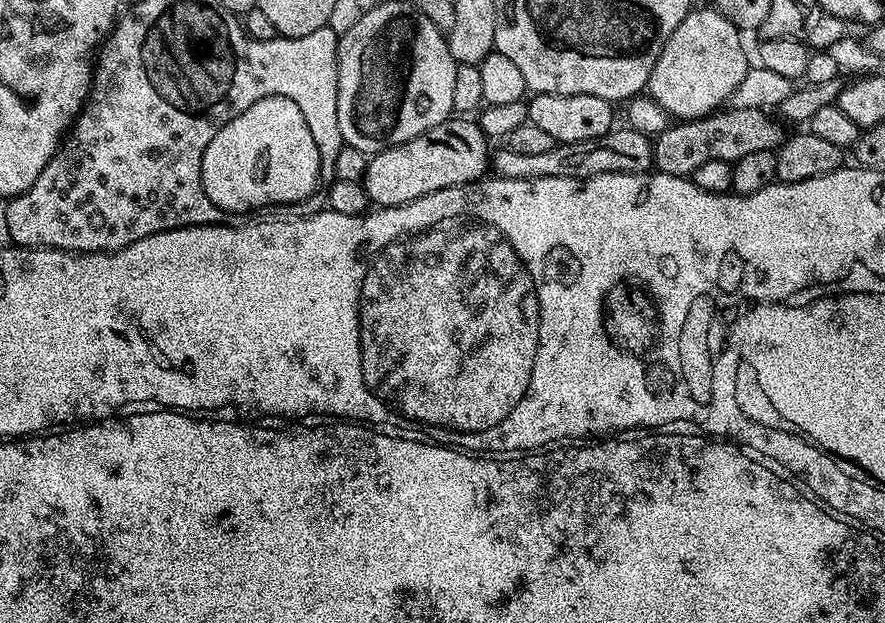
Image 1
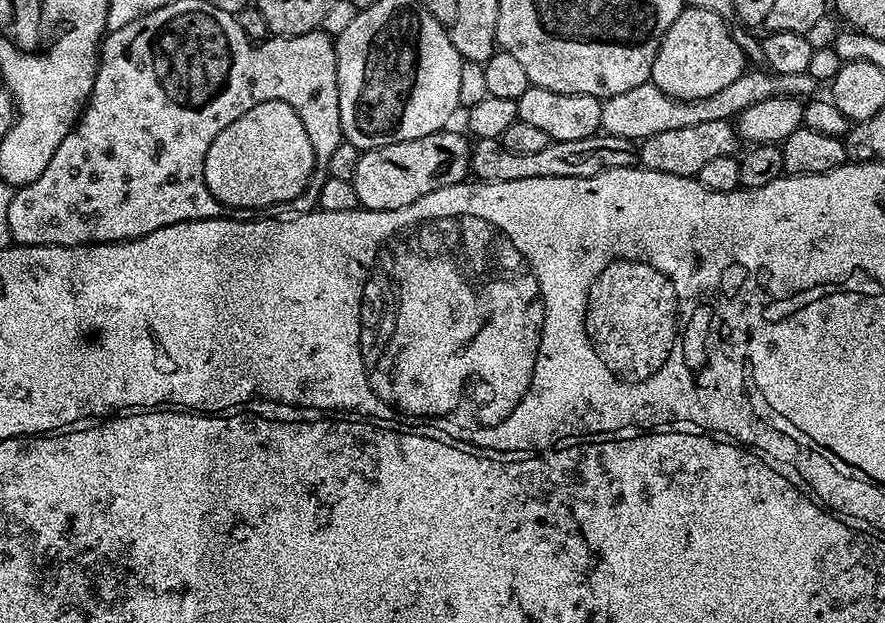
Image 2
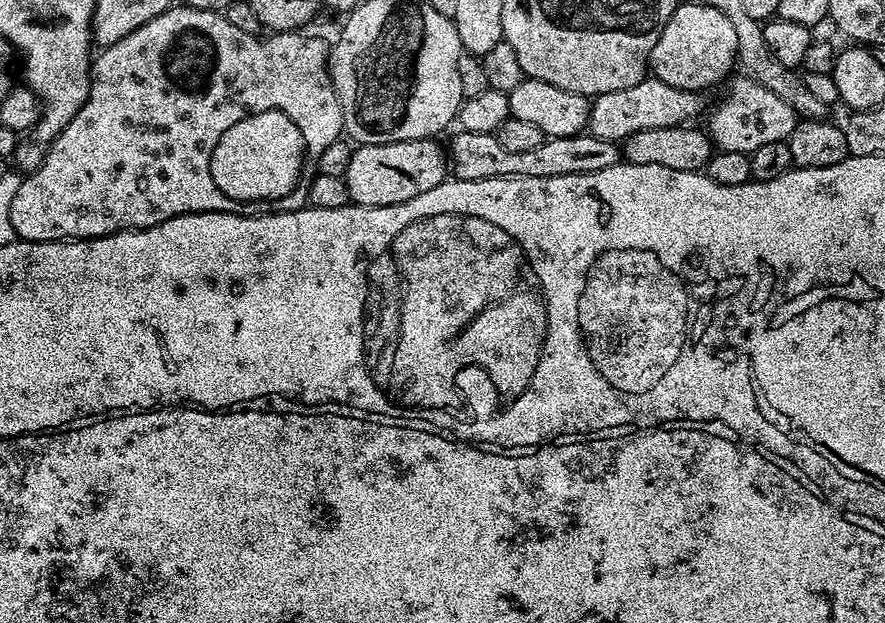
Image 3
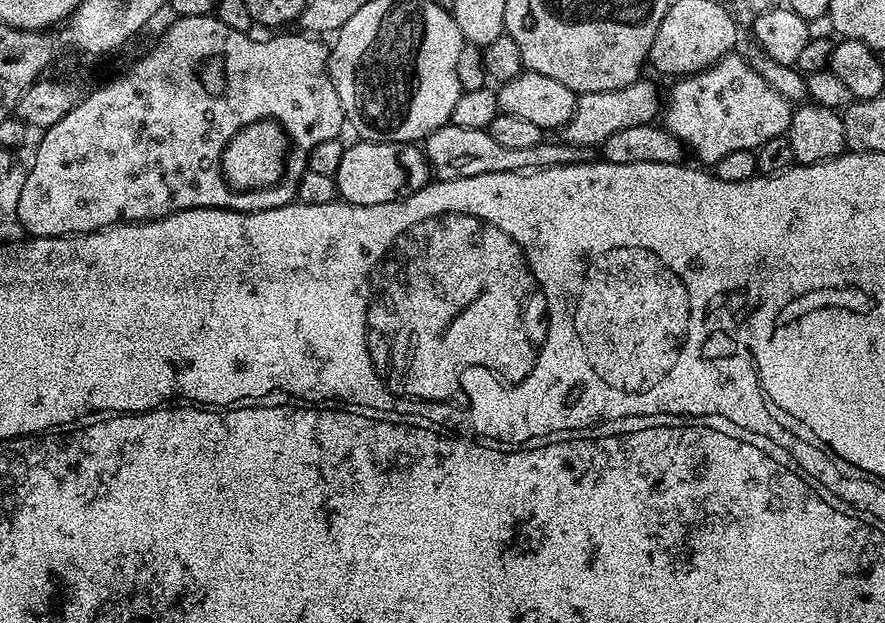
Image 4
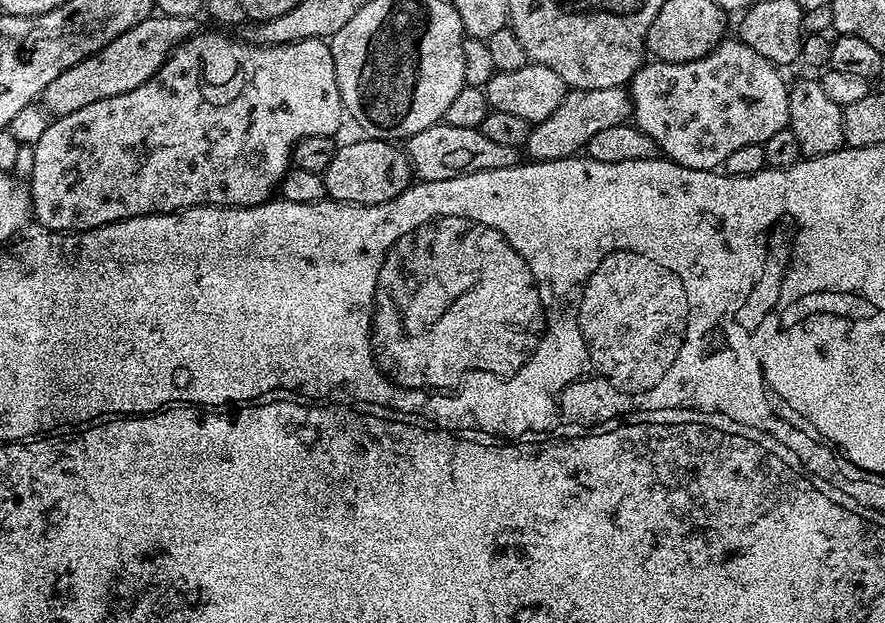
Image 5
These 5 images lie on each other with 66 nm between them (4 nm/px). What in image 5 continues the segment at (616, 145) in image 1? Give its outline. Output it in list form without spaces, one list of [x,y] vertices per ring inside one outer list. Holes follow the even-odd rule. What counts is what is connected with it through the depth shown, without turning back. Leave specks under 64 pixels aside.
[[[443,122],[408,137],[406,151],[415,179],[426,182],[442,182],[446,178],[474,174],[482,170],[502,170],[506,166],[521,163],[522,160],[521,149],[494,142],[486,138],[486,134],[482,134],[479,128],[450,126]]]

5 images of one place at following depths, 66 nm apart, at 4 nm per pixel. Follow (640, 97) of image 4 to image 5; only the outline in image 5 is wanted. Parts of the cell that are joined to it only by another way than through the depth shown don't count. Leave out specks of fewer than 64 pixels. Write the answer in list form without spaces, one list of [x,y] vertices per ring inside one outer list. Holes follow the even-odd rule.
[[[573,88],[564,101],[542,122],[531,125],[526,145],[529,161],[561,160],[575,156],[587,149],[590,138],[610,126],[625,123],[632,115],[632,97],[624,88]]]

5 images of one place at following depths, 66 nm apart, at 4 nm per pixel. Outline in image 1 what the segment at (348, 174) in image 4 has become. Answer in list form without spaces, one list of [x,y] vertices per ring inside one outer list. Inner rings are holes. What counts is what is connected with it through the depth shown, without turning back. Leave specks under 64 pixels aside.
[[[449,118],[404,144],[375,153],[369,159],[362,183],[373,205],[381,208],[402,206],[406,202],[414,202],[414,198],[434,194],[434,190],[475,184],[489,171],[488,147],[490,141],[475,119]]]

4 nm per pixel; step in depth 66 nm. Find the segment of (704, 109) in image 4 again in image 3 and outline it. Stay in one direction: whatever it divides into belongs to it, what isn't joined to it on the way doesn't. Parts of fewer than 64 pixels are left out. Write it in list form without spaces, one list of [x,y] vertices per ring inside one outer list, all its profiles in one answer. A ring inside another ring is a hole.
[[[736,75],[731,77],[732,85],[728,93],[717,102],[712,117],[711,112],[707,117],[706,131],[713,145],[719,150],[738,150],[751,154],[758,150],[758,146],[766,146],[766,142],[787,140],[798,122],[796,111],[782,102],[774,90],[766,90],[766,86],[754,82],[746,75]]]

